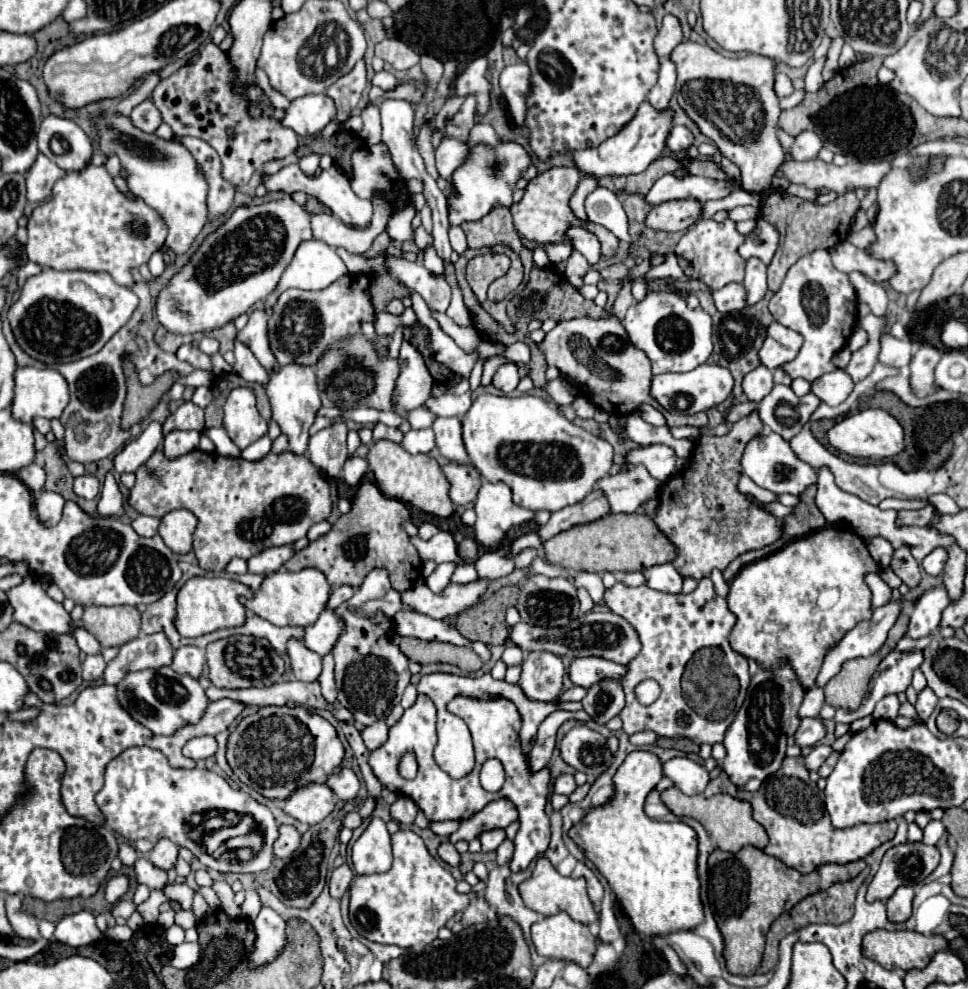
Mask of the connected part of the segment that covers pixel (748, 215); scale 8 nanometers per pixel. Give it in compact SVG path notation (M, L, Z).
M738 206L738 208L728 210L728 216L730 216L734 222L752 220L752 218L758 218L758 208L752 208L752 206Z

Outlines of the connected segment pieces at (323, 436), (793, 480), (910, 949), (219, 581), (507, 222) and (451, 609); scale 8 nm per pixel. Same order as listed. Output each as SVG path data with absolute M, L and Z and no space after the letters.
M340 420L334 422L330 428L314 434L308 442L308 458L328 476L338 476L344 460L348 458L346 432L346 422Z
M766 432L764 436L754 438L746 446L742 456L742 472L762 488L768 488L776 494L794 494L794 496L800 496L808 486L816 484L818 480L818 472L810 464L800 460L792 452L790 444L784 442L780 436L776 436L774 432Z
M874 930L862 940L862 954L888 970L912 970L926 968L936 952L946 950L948 940L944 936L932 934L924 936L920 932L888 932Z
M192 578L178 592L178 616L176 628L182 636L196 638L210 634L220 628L236 628L246 622L246 608L240 602L242 594L252 594L252 590L236 580L228 578Z
M496 208L496 212L490 212L488 216L484 216L484 220L478 220L472 224L462 224L462 230L468 238L470 248L494 246L494 244L512 246L522 258L526 280L528 280L528 272L532 268L532 252L522 244L520 236L516 234L508 208Z
M478 578L470 584L448 584L444 592L434 594L428 586L412 586L404 592L404 602L412 604L412 610L426 614L436 620L444 620L448 616L456 616L470 606L478 604L480 598L486 594L490 580Z

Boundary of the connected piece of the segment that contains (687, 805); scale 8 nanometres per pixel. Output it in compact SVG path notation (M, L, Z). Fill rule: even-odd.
M676 786L668 788L662 792L662 802L676 814L676 816L688 816L698 820L706 832L716 840L718 848L724 852L738 852L744 846L756 846L764 848L768 844L768 834L766 830L754 820L752 816L752 806L746 800L738 800L730 794L716 794L712 798L704 798L702 794L688 796L680 792Z

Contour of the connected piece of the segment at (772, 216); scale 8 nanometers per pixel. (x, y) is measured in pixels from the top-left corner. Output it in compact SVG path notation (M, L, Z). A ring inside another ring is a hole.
M772 190L768 194L768 198L764 200L762 208L760 208L760 218L764 218L766 222L774 224L776 228L784 228L784 236L780 240L780 246L768 266L768 288L772 292L776 292L788 272L788 268L804 254L820 250L820 248L832 248L836 246L842 238L846 238L852 218L860 208L860 200L854 194L854 190L840 194L834 202L830 202L828 206L816 206L810 200L802 200L798 196L790 196L790 194L780 194L778 190Z

